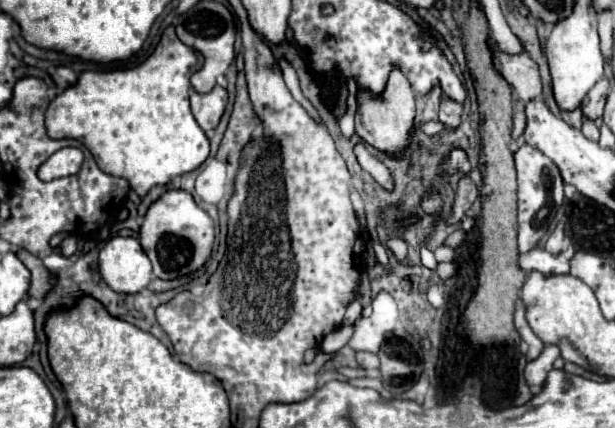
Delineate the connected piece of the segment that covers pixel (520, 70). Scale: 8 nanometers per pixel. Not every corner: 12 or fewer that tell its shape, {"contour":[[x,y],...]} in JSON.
{"contour":[[493,47],[493,61],[521,101],[541,97],[537,63]]}

